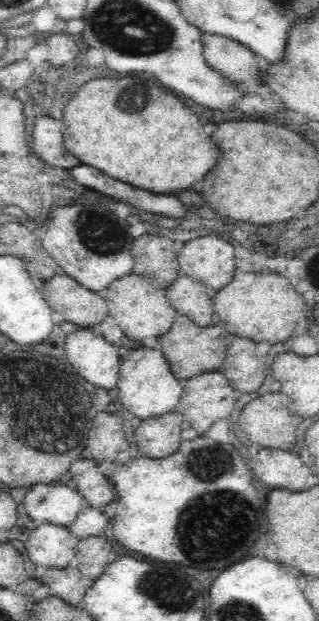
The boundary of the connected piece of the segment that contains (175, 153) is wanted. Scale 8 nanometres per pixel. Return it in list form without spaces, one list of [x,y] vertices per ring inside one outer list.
[[[105,77],[89,80],[83,88],[79,88],[79,94],[69,100],[65,114],[60,116],[64,128],[64,147],[81,163],[95,167],[115,180],[123,180],[155,194],[179,194],[201,180],[215,166],[219,150],[215,144],[201,146],[203,130],[197,114],[177,96],[169,94],[166,88],[161,90],[159,82],[151,78]]]

